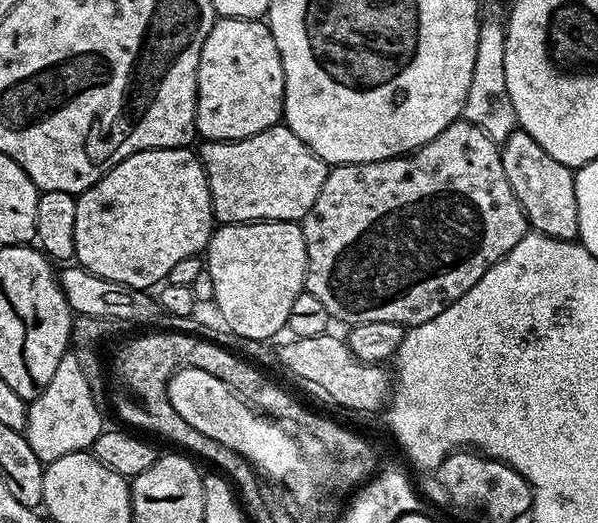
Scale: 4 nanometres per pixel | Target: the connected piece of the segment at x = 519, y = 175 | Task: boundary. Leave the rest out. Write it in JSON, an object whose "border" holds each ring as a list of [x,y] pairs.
{"border":[[[523,130],[511,132],[500,148],[502,170],[506,170],[506,182],[514,190],[522,210],[528,215],[533,232],[540,232],[559,240],[576,240],[578,230],[578,198],[573,169],[566,167],[558,158],[550,158],[530,134]]]}

